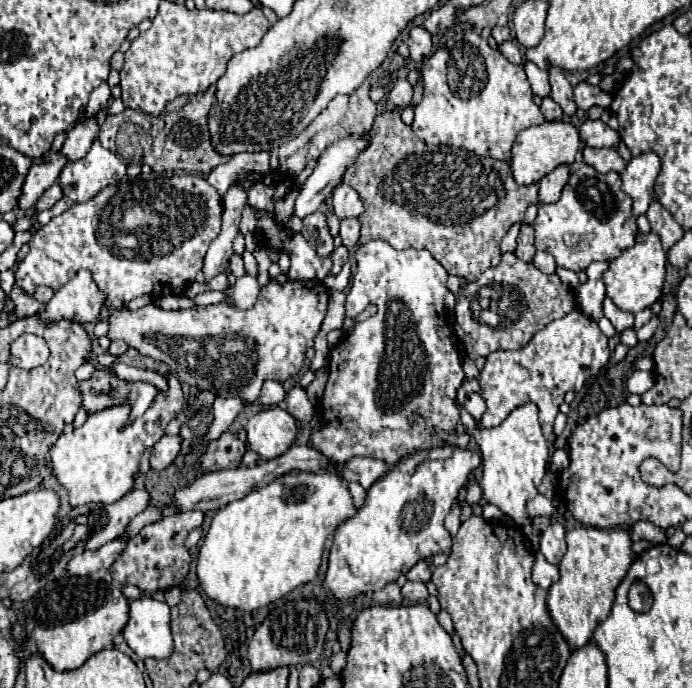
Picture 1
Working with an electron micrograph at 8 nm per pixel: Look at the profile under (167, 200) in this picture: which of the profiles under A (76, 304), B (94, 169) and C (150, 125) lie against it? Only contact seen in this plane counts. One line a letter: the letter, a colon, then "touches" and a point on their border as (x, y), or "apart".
A: touches (92, 279)
B: touches (99, 191)
C: touches (182, 172)

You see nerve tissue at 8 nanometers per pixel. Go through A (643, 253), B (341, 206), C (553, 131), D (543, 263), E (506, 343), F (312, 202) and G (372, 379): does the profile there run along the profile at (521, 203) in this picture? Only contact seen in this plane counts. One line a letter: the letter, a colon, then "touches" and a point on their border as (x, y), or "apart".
A: apart
B: touches (358, 195)
C: touches (515, 179)
D: apart
E: touches (487, 269)
F: touches (355, 157)
G: touches (408, 248)

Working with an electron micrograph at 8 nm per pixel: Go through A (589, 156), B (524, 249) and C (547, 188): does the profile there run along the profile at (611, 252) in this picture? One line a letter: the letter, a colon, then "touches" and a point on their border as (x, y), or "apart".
A: touches (599, 171)
B: touches (533, 238)
C: touches (561, 192)

